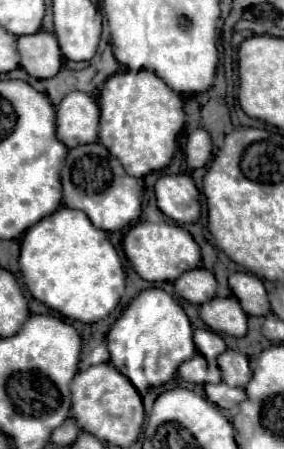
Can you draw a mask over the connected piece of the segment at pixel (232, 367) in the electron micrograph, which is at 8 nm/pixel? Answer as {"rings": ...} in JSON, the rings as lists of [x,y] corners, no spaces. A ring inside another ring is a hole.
{"rings":[[[227,349],[225,353],[221,353],[217,363],[219,363],[219,369],[223,371],[223,381],[227,385],[231,385],[231,387],[245,387],[249,383],[249,377],[251,377],[249,361],[239,351]]]}

